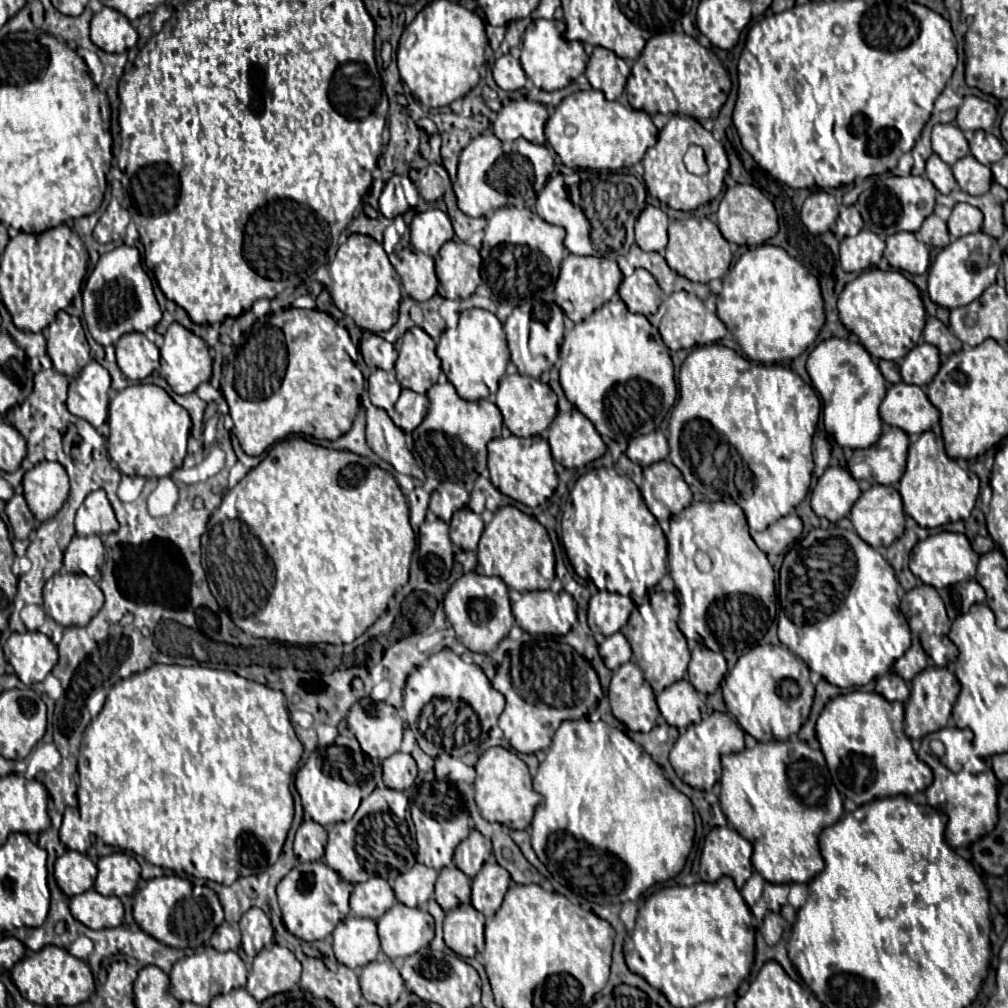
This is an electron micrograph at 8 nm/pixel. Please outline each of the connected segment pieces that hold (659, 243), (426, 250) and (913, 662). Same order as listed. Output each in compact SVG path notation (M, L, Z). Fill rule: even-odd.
M647 206L635 222L635 240L641 250L665 254L667 246L667 214L661 208Z
M437 208L415 214L409 228L411 228L411 246L429 256L435 256L439 248L455 236L449 216Z
M915 638L913 644L911 644L911 648L907 650L907 654L903 654L903 658L899 658L899 662L895 662L893 670L907 684L911 684L911 680L915 678L915 674L919 674L919 670L923 670L925 666L927 666L927 654L923 652L919 640Z

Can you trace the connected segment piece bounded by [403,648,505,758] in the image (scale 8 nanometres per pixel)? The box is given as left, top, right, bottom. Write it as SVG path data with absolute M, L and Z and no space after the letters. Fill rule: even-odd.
M443 648L441 652L433 654L425 666L417 668L415 672L409 674L407 684L405 684L405 714L407 714L407 722L411 732L415 734L421 750L429 756L437 756L441 752L441 748L445 746L445 750L451 756L463 756L467 752L473 752L477 746L487 746L489 740L489 732L493 724L497 724L499 714L503 712L505 706L505 698L491 686L491 682L487 680L487 676L483 674L483 670L477 664L467 664L463 662L455 652L451 652L449 648ZM433 698L449 698L455 706L455 722L451 726L451 732L447 732L447 736L441 740L427 740L423 730L419 730L419 716L421 710L433 700Z

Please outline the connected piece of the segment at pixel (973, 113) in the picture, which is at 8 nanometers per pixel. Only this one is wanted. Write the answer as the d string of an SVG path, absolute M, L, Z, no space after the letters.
M967 96L957 112L957 126L965 130L989 130L995 122L997 110L991 102L977 96Z

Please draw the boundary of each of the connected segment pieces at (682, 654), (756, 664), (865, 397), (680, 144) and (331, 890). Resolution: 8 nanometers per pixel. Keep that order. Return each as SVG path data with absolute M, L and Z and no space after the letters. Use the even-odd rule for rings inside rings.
M652 591L647 602L638 606L637 610L641 612L645 626L641 626L641 630L639 626L637 630L625 630L624 626L621 631L631 646L631 660L645 672L645 678L651 684L654 693L659 694L673 682L685 676L691 657L690 650L687 648L687 640L677 628L680 613L679 602L673 592Z
M755 646L743 654L723 684L723 698L727 710L735 716L739 726L759 742L787 738L799 732L801 722L807 720L815 696L815 687L805 674L801 658L791 654L785 646Z
M827 338L823 342L819 342L815 346L815 350L809 354L807 358L807 372L811 376L811 382L815 386L815 390L821 396L823 402L823 424L825 424L825 432L841 446L841 448L867 448L873 446L879 440L881 428L883 428L883 420L879 416L879 404L885 398L887 392L887 382L883 378L883 374L879 372L877 364L873 362L871 354L859 344L859 342L849 342L843 338Z
M673 114L671 120L665 124L665 128L659 132L657 146L647 150L647 154L643 158L643 166L645 166L643 182L648 194L659 198L661 202L669 204L675 210L695 210L715 199L723 191L723 178L728 173L729 160L721 142L715 140L713 134L709 130L705 130L695 118L683 116L683 114ZM689 144L697 144L703 148L705 160L709 166L709 174L707 174L709 178L687 172L687 168L683 164L683 154Z
M321 860L297 864L277 886L279 908L283 912L283 922L287 930L307 942L323 940L349 914L351 890L353 884L345 882L335 870L331 870Z

